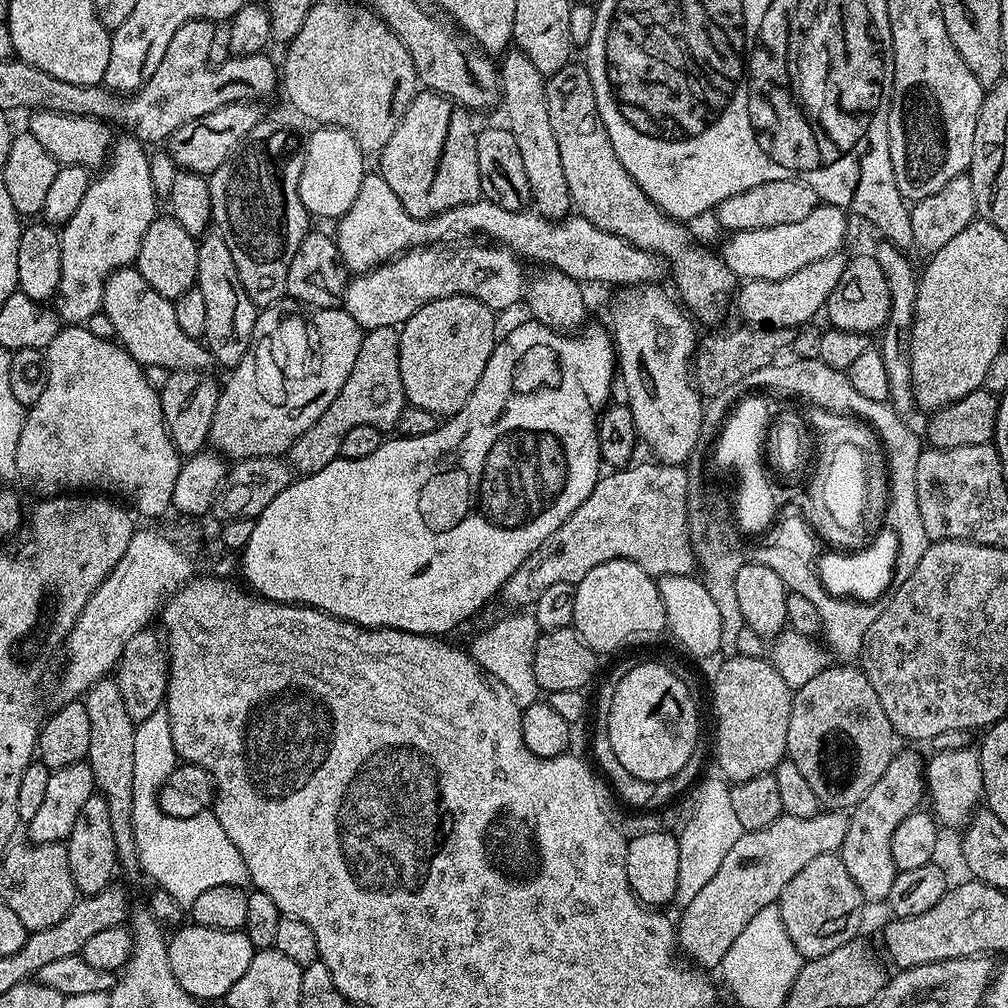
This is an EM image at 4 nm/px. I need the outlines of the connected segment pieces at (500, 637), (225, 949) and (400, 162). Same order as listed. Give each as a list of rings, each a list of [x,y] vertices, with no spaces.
[[[533,613],[514,614],[480,633],[470,647],[472,659],[503,682],[522,708],[537,703],[540,696],[537,678],[534,677],[534,647],[540,633]]]
[[[193,922],[187,926],[177,927],[168,940],[170,970],[182,990],[186,990],[197,1000],[219,1001],[228,993],[230,986],[234,986],[238,978],[242,978],[246,966],[250,966],[254,951],[250,938],[242,930],[207,928]]]
[[[427,90],[417,91],[410,106],[406,106],[406,114],[402,114],[402,122],[398,122],[398,130],[394,130],[390,142],[386,142],[386,146],[378,153],[378,173],[397,194],[406,212],[414,218],[429,219],[454,207],[481,199],[476,145],[478,128],[477,125],[472,125],[472,116],[469,109],[442,94]]]

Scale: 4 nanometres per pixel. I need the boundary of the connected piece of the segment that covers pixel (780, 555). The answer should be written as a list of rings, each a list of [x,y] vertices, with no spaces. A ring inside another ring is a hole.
[[[770,542],[763,545],[768,558],[763,563],[770,566],[772,570],[780,578],[782,578],[785,587],[789,591],[805,595],[810,602],[820,611],[820,618],[823,627],[828,628],[828,644],[840,656],[859,657],[862,646],[864,645],[864,635],[866,630],[870,630],[870,626],[874,622],[874,618],[878,618],[878,614],[882,614],[882,610],[886,610],[886,606],[890,606],[890,595],[885,594],[877,598],[877,600],[869,600],[867,602],[853,603],[848,598],[837,598],[826,591],[818,576],[817,570],[806,570],[806,560],[800,556],[790,552],[790,546],[784,546],[778,542],[778,546]]]

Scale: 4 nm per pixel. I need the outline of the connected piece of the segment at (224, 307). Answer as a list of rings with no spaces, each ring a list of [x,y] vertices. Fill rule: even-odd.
[[[209,230],[199,237],[196,288],[204,303],[203,339],[213,361],[224,370],[237,368],[252,344],[258,309],[250,294],[246,294],[246,286],[238,278],[238,266],[234,266],[234,254],[230,254],[230,246],[219,231]]]

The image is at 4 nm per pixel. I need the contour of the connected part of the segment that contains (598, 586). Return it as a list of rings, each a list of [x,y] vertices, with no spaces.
[[[629,560],[602,562],[602,566],[594,566],[575,586],[572,627],[596,653],[616,652],[635,636],[665,631],[668,619],[660,589],[642,566]]]

